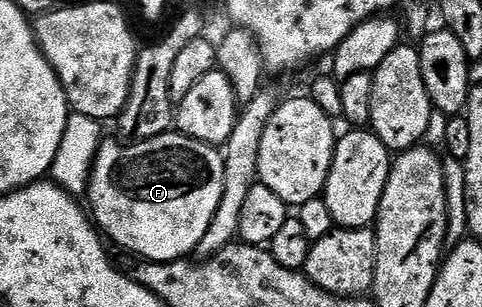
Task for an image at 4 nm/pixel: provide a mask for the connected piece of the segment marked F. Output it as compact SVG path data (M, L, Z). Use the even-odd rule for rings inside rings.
M180 132L128 144L116 141L102 141L89 177L88 209L98 231L117 248L146 262L188 259L223 196L222 151Z

